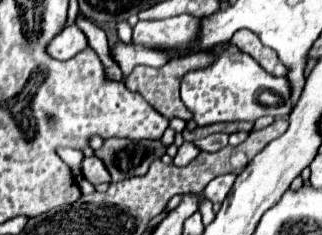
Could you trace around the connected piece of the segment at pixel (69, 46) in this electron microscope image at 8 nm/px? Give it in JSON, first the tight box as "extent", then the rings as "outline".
{"extent":[48,24,88,60],"outline":[[[70,24],[52,40],[52,44],[48,46],[48,52],[56,60],[68,60],[76,56],[80,50],[84,50],[86,46],[88,46],[86,34],[76,24]]]}

